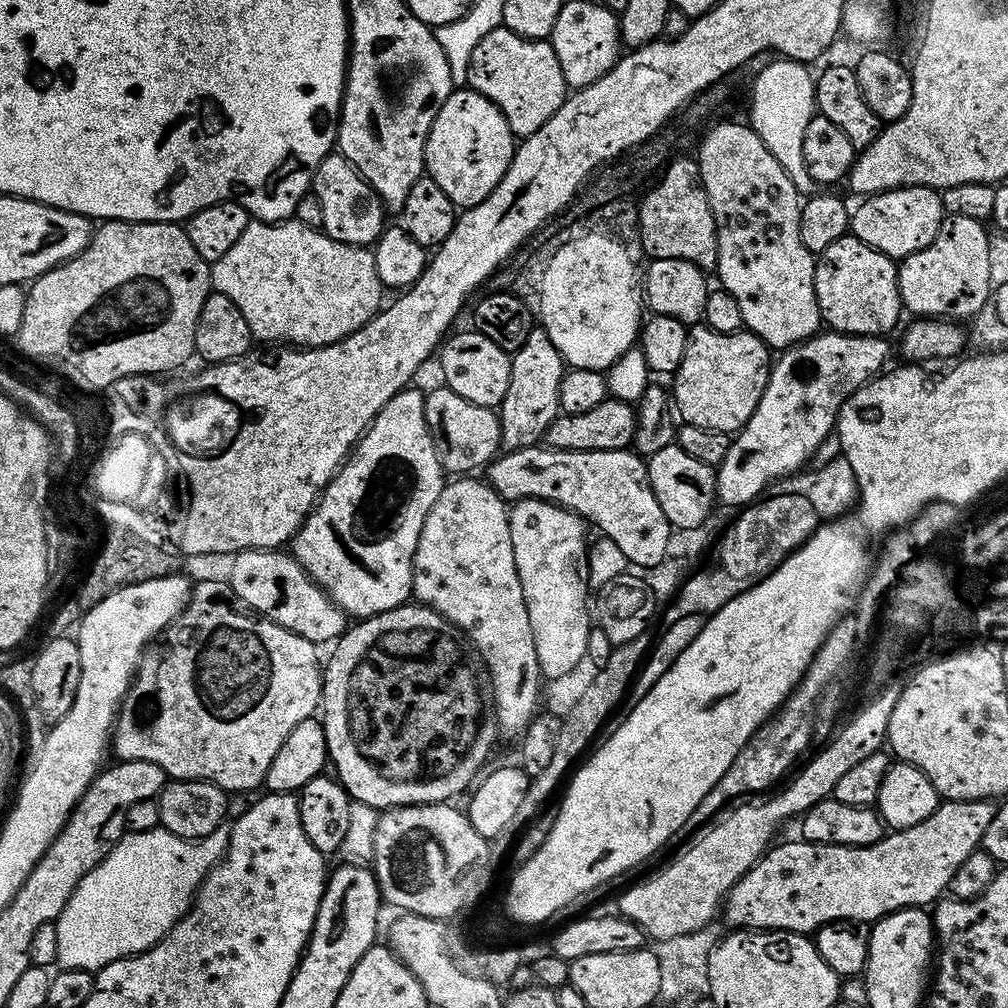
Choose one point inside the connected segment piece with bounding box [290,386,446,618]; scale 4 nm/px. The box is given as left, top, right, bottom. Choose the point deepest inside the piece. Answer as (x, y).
(358, 543)

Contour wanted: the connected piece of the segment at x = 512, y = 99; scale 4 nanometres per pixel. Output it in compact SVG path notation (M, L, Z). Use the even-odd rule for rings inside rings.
M503 26L490 30L474 54L470 54L468 84L478 94L490 98L506 118L513 136L523 138L534 134L562 106L566 99L566 85L558 54L554 54L548 40L527 40Z

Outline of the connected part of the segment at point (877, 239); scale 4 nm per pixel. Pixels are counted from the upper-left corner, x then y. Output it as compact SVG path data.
M892 188L859 203L850 216L851 235L893 258L903 258L930 246L946 218L941 193L934 188Z

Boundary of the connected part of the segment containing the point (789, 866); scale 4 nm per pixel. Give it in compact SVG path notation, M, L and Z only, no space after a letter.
M944 800L918 826L889 831L883 840L870 846L819 844L803 838L777 843L728 891L722 905L723 923L732 930L814 934L827 924L875 922L903 908L935 905L948 892L954 870L983 845L986 826L990 826L996 809L997 805L990 800Z

